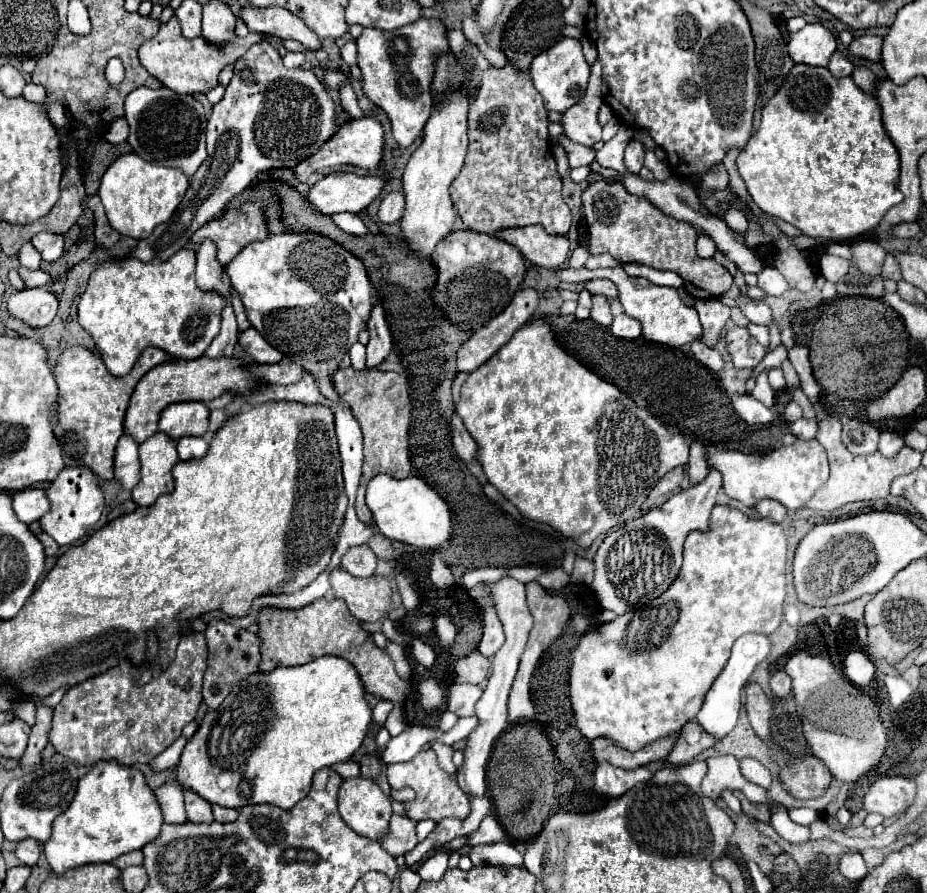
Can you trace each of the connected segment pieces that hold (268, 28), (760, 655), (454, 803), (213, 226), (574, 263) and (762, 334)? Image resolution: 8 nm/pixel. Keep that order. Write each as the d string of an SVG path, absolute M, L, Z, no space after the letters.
M244 6L240 10L238 18L248 26L248 30L266 32L266 34L272 34L272 36L278 36L284 40L290 38L310 50L320 46L318 36L312 30L308 30L308 26L302 20L296 20L296 16L292 16L292 12L288 12L284 8Z
M744 634L732 648L732 656L726 664L726 668L720 672L720 676L716 678L716 682L712 684L712 688L706 694L706 700L702 704L702 710L696 714L696 722L714 738L724 738L738 720L738 712L742 706L742 688L748 682L750 674L754 672L754 666L758 666L766 656L770 654L770 640L764 634Z
M422 750L412 760L402 762L402 764L390 764L386 774L388 774L388 782L394 790L400 790L404 786L414 788L416 800L404 802L404 810L410 820L416 820L416 822L426 820L426 818L432 818L434 822L440 822L444 818L464 820L470 813L471 804L468 796L462 790L458 790L456 780L438 766L436 752L432 752L432 750Z
M246 202L240 210L228 210L218 220L208 222L192 234L194 244L202 244L204 238L212 240L218 248L216 258L224 266L232 260L246 244L264 240L268 234L262 208L258 202Z
M578 246L574 252L572 252L572 256L570 256L570 260L568 260L568 266L570 268L584 268L584 264L586 264L586 258L590 256L590 252L588 252L588 248L586 246Z
M748 324L746 328L748 328L748 334L750 334L752 338L756 338L756 340L758 340L760 344L764 344L764 346L768 348L768 340L770 340L768 336L770 336L770 334L768 334L768 330L766 330L764 326L756 326L756 324Z

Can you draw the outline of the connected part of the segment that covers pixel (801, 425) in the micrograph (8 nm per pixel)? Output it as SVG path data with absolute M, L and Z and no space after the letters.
M800 418L796 420L792 426L790 426L790 432L796 436L796 438L804 438L804 440L812 440L816 436L816 420L806 420L806 418Z

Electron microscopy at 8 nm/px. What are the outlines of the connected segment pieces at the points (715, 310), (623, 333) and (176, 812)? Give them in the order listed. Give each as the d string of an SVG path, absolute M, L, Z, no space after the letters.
M698 300L696 312L704 326L704 334L700 340L706 346L712 346L722 336L722 330L730 318L730 306L722 304L720 300Z
M620 314L620 316L614 318L612 334L618 336L618 338L638 338L642 334L642 326L640 326L638 320L634 320L626 314Z
M166 782L154 790L156 802L160 804L162 818L168 824L182 824L186 820L184 812L184 788L176 782Z

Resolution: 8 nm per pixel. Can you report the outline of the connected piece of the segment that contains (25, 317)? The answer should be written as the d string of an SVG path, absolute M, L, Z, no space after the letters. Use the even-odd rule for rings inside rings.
M32 288L16 292L8 298L8 314L28 328L48 326L58 310L58 300L46 288Z

